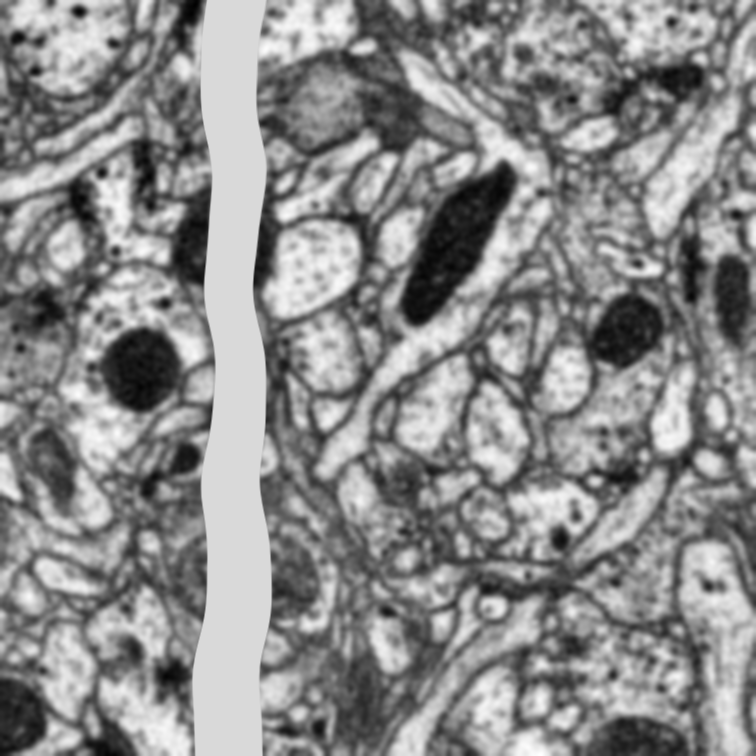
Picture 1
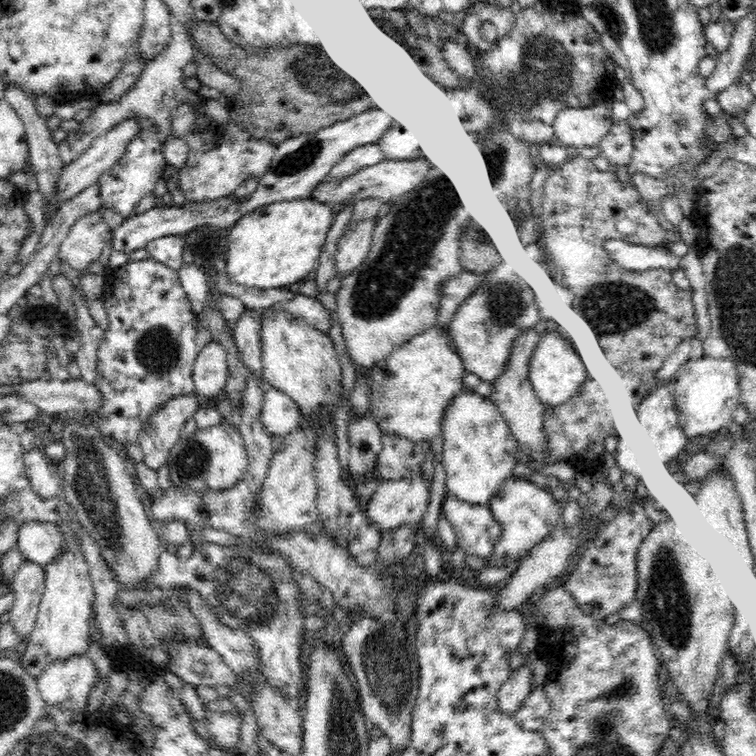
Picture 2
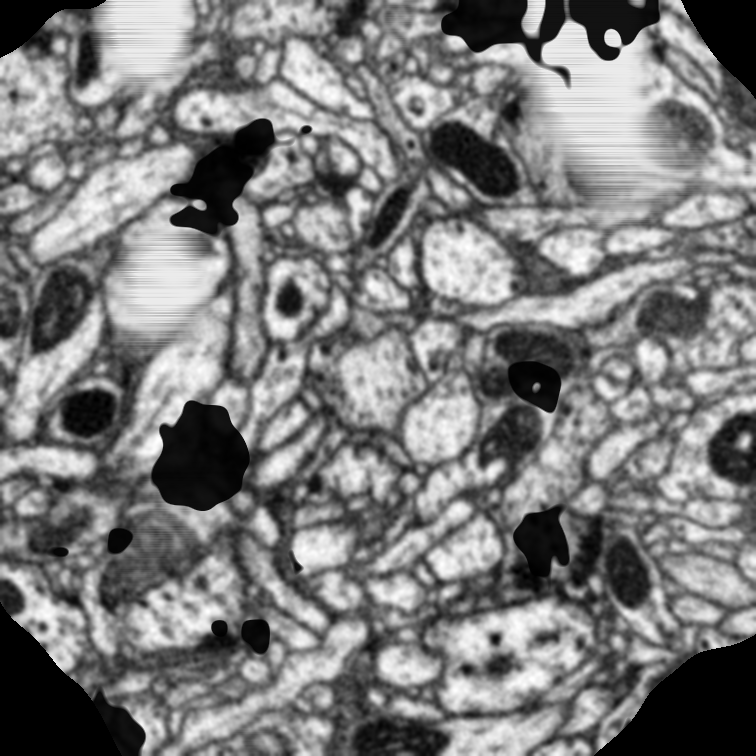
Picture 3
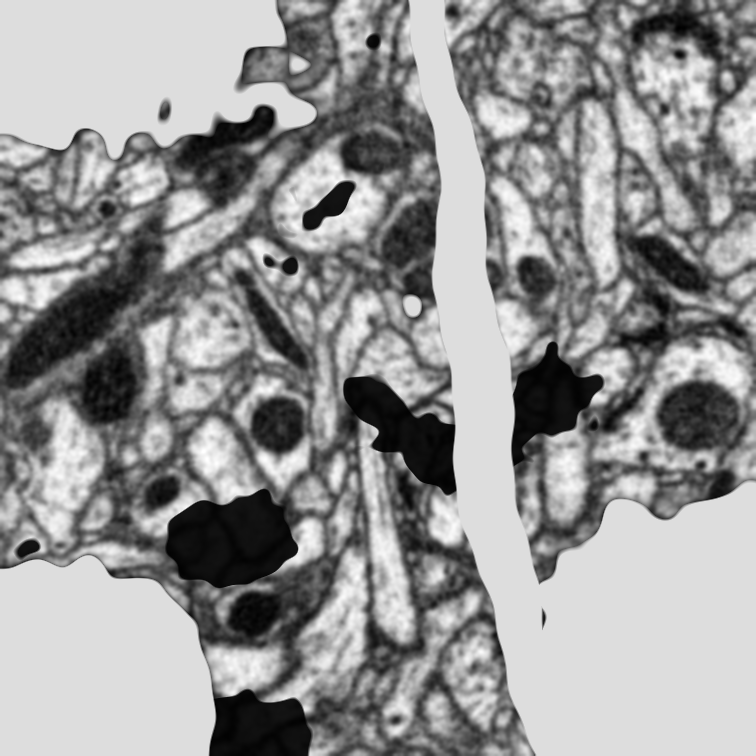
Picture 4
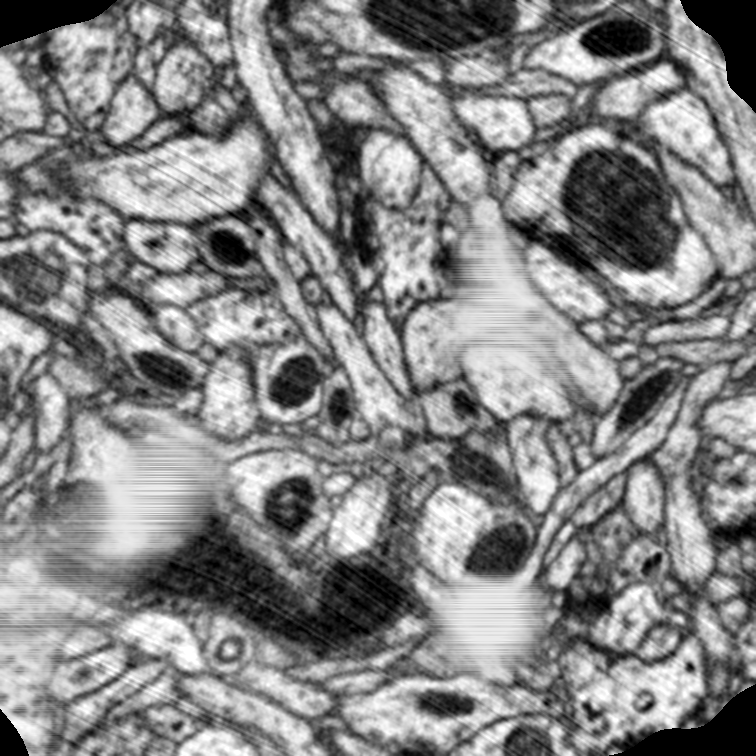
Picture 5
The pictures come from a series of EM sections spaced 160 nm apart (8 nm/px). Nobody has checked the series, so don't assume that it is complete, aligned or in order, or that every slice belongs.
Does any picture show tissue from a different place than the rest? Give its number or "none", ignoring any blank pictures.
none

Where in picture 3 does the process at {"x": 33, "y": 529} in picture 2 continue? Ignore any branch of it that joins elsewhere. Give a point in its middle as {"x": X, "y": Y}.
{"x": 47, "y": 174}

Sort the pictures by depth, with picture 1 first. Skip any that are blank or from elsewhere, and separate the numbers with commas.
1, 2, 3, 4, 5

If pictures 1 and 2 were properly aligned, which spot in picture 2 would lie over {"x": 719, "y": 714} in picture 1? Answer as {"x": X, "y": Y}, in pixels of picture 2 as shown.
{"x": 689, "y": 712}

